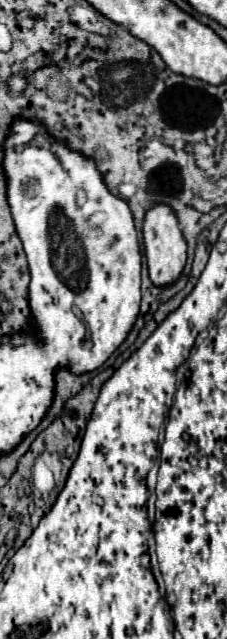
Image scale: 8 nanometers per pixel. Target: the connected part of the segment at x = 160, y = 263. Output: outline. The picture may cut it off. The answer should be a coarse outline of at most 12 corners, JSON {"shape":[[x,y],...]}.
{"shape":[[166,205],[146,213],[142,235],[152,283],[172,285],[186,241]]}

